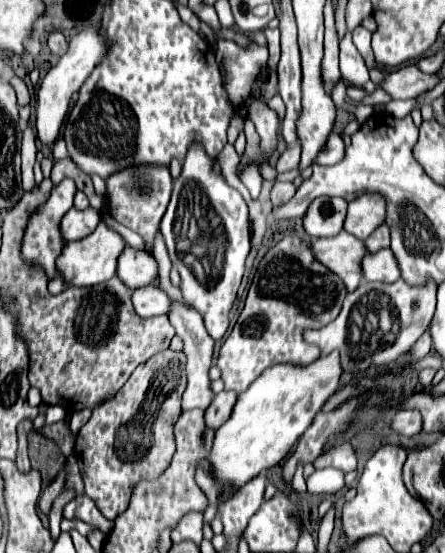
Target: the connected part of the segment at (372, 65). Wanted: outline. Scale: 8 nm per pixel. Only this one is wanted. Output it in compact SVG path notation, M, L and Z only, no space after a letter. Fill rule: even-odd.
M359 25L359 27L355 27L353 31L351 31L351 37L353 37L353 43L355 43L355 47L357 47L357 51L363 55L363 59L365 59L365 65L367 65L367 69L371 71L371 69L383 69L383 65L379 65L377 61L375 61L375 57L373 57L373 53L371 53L371 31L367 31L363 25Z

